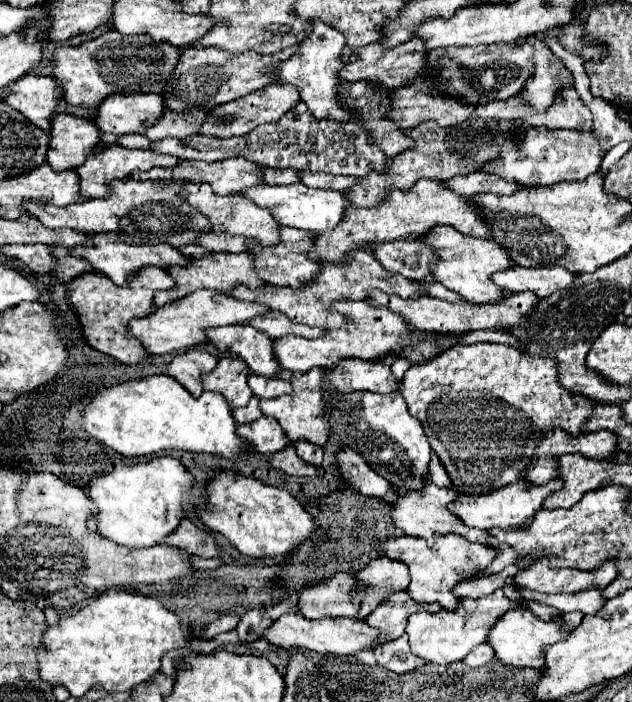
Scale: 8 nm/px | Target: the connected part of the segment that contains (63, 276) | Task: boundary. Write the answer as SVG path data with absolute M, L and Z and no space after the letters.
M50 246L50 248L52 248L52 254L56 256L56 272L50 272L52 278L62 280L62 282L70 282L84 272L92 272L92 266L86 260L74 258L68 252L68 248L64 248L64 246Z

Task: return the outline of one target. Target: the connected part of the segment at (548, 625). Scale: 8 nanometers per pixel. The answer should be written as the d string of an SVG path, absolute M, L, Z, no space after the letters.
M514 608L508 610L502 618L498 618L498 622L490 628L488 632L488 644L492 646L496 658L502 664L508 666L516 666L516 668L534 668L534 670L542 670L544 668L544 654L542 648L546 644L554 644L558 640L562 640L568 632L562 632L562 620L556 618L552 622L542 622L532 610L528 608Z

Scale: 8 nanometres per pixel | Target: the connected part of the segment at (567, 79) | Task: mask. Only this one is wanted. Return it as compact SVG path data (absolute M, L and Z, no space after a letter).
M528 36L516 40L518 44L532 44L534 46L534 72L526 80L524 88L520 90L522 102L530 104L538 112L546 112L552 102L556 100L558 92L574 84L572 72L564 66L564 62L538 38L538 36Z

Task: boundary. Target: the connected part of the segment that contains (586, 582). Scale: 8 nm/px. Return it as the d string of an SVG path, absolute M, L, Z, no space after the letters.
M540 560L520 574L512 576L504 584L508 600L522 600L520 590L534 590L544 594L582 592L584 588L606 588L616 578L616 564L606 562L600 570L584 572L576 568L550 568L548 560Z

